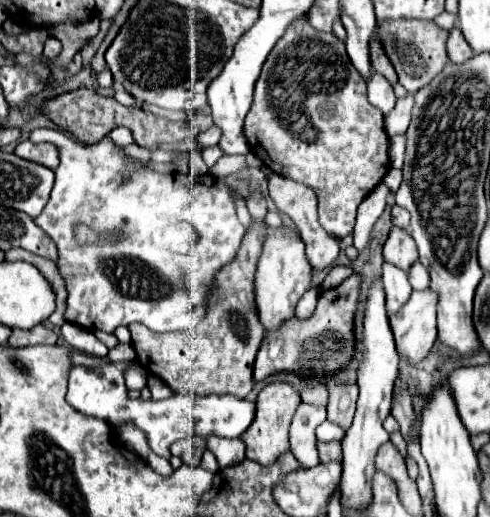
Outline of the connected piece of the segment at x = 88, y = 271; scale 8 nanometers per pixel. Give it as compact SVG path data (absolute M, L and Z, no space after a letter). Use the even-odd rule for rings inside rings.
M34 129L30 141L48 141L60 147L60 165L56 169L50 203L46 203L46 209L32 219L58 249L56 265L68 291L64 321L80 325L88 331L100 329L106 333L114 333L116 327L130 325L134 321L144 323L148 329L158 333L182 331L198 325L206 313L204 297L216 271L236 257L244 237L244 225L240 225L234 198L228 193L224 179L216 179L212 175L194 175L192 179L192 175L184 173L164 175L152 169L142 169L142 163L138 159L130 159L108 135L94 145L84 145L54 129ZM94 209L120 209L120 213L94 219ZM190 224L200 233L200 241L195 246L191 246ZM76 225L88 225L100 233L100 243L80 245L74 233ZM106 235L116 235L116 239L106 241Z

